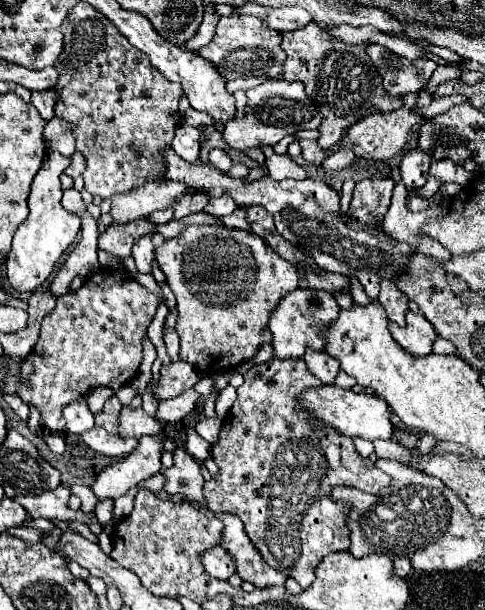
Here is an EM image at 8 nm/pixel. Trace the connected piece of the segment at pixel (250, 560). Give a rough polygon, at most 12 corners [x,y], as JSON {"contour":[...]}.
{"contour":[[237,515],[225,523],[221,545],[237,561],[237,575],[257,589],[285,585],[255,551]]}

